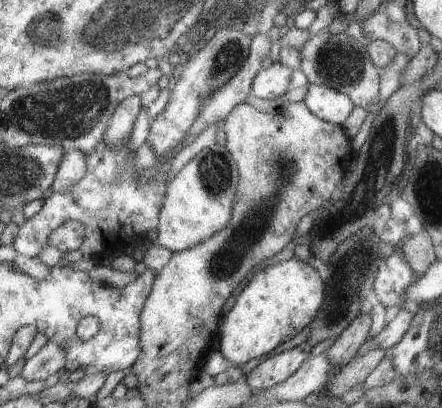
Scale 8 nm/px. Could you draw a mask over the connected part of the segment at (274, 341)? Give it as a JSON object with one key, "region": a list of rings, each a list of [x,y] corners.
{"region":[[[296,258],[254,272],[248,286],[238,294],[232,310],[222,316],[218,326],[218,350],[232,368],[242,368],[246,362],[268,354],[314,322],[324,300],[324,288],[326,284],[320,280],[316,270]]]}

